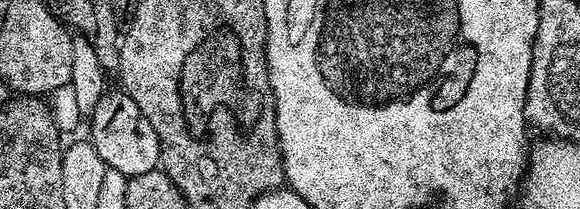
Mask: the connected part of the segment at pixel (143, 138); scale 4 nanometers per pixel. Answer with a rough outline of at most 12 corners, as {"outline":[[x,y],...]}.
{"outline":[[124,91],[103,92],[88,140],[126,178],[159,168],[160,139]]}

